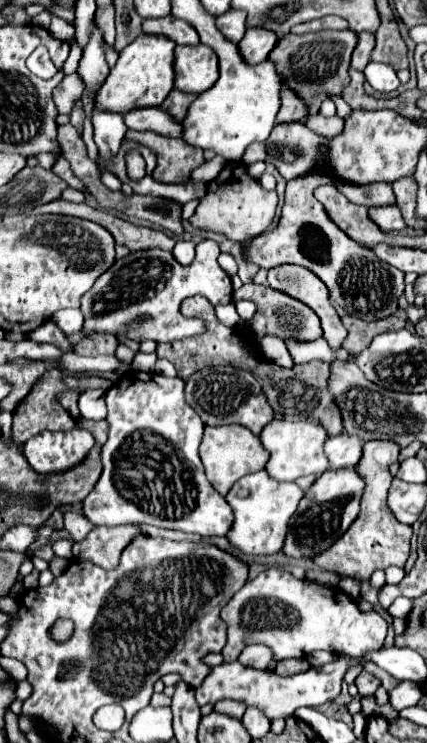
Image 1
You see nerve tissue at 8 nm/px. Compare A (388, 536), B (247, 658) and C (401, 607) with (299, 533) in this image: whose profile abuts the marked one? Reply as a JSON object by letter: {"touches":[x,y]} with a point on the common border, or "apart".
{"A":{"touches":[354,519]},"B":"apart","C":"apart"}

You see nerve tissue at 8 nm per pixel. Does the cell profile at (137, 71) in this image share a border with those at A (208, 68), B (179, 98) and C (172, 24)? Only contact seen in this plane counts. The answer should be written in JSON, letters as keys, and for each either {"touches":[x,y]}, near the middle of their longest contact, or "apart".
{"A":{"touches":[173,66]},"B":{"touches":[166,96]},"C":{"touches":[161,35]}}

